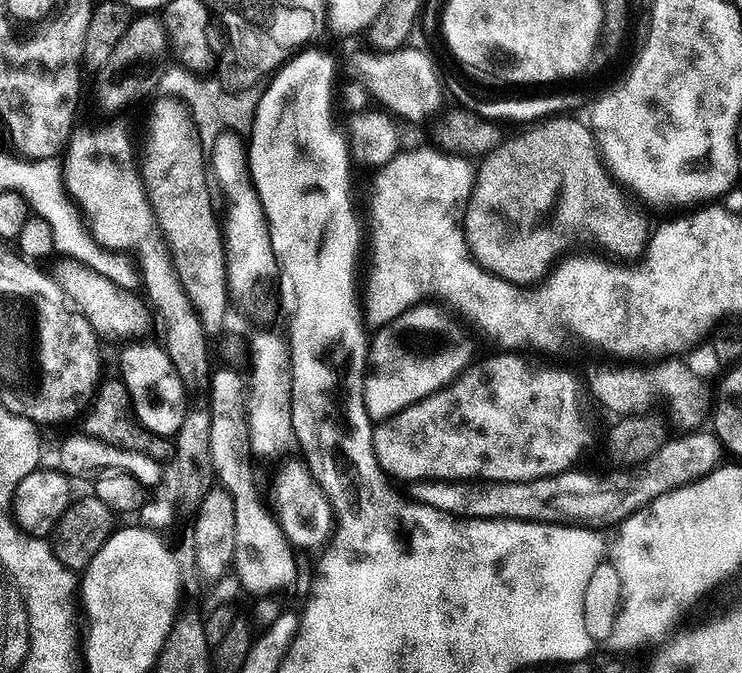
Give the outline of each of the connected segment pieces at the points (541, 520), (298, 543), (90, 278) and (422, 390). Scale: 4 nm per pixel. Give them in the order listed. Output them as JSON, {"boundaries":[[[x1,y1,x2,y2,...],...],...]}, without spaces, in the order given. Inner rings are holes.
{"boundaries":[[[692,430,686,436,673,435,660,451,639,466,633,467,632,472,608,472,599,476,596,472,580,472,569,470,559,472,546,478,527,480,526,482,506,482,505,480,418,480,407,485,407,499,416,500,426,506,434,506,453,518,470,520,532,520,536,524,566,524,569,526,615,526,638,509,644,508,654,498,662,494,670,494,682,486,700,480,710,474,721,463,722,445,711,431]],[[284,458,279,461,280,464,276,468,276,473,272,476,272,504,270,500,270,508,274,513,275,520,280,525,280,529,284,532,285,539,293,549,300,548,317,548,323,549,325,545,332,540,334,535,334,509,332,501,329,500,327,493,324,492,323,485,319,484,314,478,314,474,309,470,308,465,303,459,288,460,292,458]],[[65,259,60,263,58,279,67,294,68,299,77,307,86,319,90,322,92,329,97,335,116,336,126,340,138,338,148,328,148,322,152,320,150,309,141,296,137,296,124,289,118,288,105,273,98,272,96,269,86,267,76,260]],[[421,302,414,308,406,309,401,316,394,318,389,324,375,329,368,353,370,371,364,377,364,401,368,416,374,422,388,420,399,414,402,409,417,404,422,398,446,387,473,363,472,355,476,352,475,342,468,337,467,330,447,312,449,309,439,306,444,307,436,302]]]}

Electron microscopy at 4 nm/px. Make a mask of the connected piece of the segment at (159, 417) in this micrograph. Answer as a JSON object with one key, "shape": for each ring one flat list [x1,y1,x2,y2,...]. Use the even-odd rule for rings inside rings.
{"shape":[[128,342,123,345,125,348,120,352,119,379,123,380,126,386,128,397,132,400,132,410,143,428,159,436,175,437,188,412,189,389,178,374,178,370,174,370,174,362,170,362,170,358,159,343,138,343,142,342]]}

